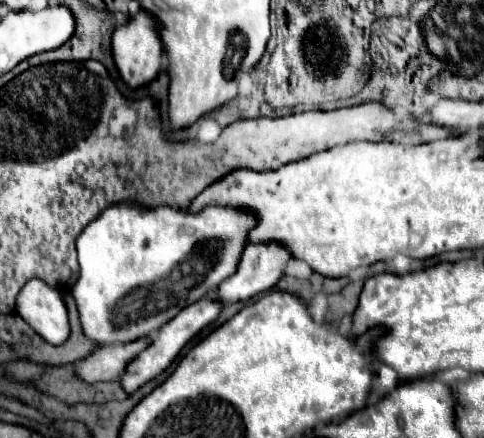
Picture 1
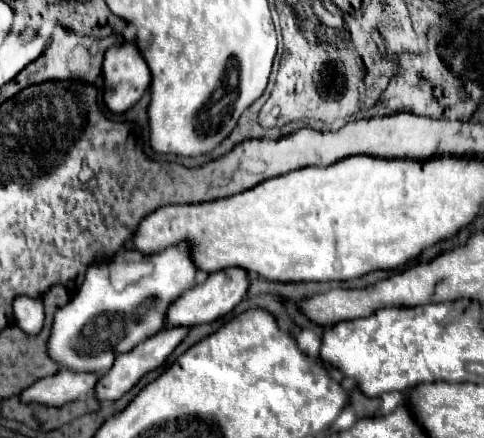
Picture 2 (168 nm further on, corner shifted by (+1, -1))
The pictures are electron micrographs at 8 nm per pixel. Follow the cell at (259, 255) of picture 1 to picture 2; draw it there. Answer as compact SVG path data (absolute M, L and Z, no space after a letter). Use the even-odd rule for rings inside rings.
M226 268L216 274L210 274L202 284L198 282L194 288L186 290L174 304L170 304L170 312L166 312L166 328L176 328L176 326L192 328L198 324L214 322L226 316L244 298L246 290L248 290L248 280L242 268Z

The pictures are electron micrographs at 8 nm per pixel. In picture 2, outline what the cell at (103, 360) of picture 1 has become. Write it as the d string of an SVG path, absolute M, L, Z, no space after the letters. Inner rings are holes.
M60 370L54 376L42 378L28 386L20 394L22 404L40 404L48 408L60 408L74 400L84 400L96 386L96 374L76 374Z

